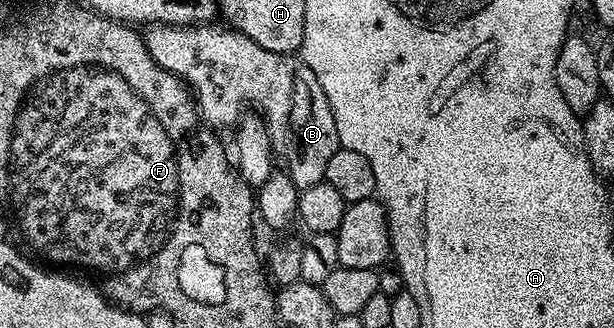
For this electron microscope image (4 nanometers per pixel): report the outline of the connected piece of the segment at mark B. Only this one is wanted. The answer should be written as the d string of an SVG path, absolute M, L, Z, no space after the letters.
M157 24L145 31L146 50L168 72L181 78L190 87L200 117L205 125L211 128L218 126L233 127L246 109L246 102L259 106L263 110L264 121L270 133L271 147L282 146L282 158L286 175L292 180L294 187L300 192L304 188L312 188L312 184L323 181L326 177L328 160L340 149L336 120L332 116L332 108L328 104L328 96L324 96L324 88L316 80L316 72L308 68L301 57L294 54L277 54L260 48L252 39L233 29L217 30L214 24L197 26L159 26Z

